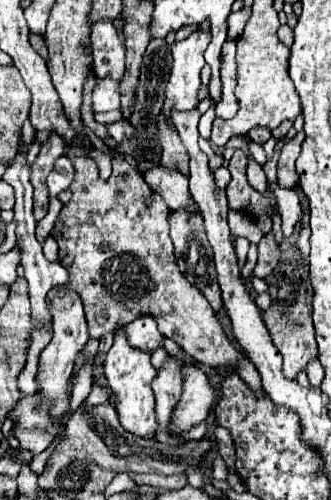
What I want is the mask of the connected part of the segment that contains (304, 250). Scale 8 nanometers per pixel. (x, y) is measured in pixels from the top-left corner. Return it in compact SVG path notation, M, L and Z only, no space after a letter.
M305 225L305 227L301 229L301 233L299 233L297 247L299 247L303 259L309 259L309 227L307 227L307 225Z

